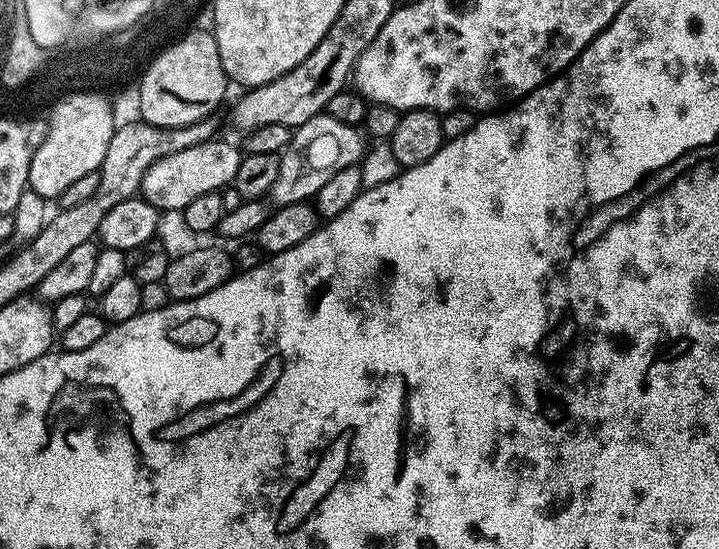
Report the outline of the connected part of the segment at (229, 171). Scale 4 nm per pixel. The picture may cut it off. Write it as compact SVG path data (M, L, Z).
M205 138L192 148L178 150L178 154L170 154L166 158L156 160L154 166L146 170L140 183L140 192L143 199L158 210L179 213L186 206L190 206L194 198L229 187L238 174L241 155L241 149L236 149L224 140Z

